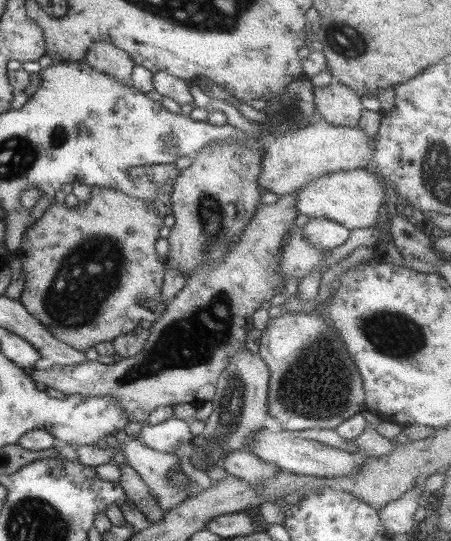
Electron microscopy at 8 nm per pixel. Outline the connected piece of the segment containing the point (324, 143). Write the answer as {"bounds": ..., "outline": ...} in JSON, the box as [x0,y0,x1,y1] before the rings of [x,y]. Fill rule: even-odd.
{"bounds":[258,120,375,196],"outline":[[[325,120],[264,138],[258,188],[278,196],[291,194],[312,180],[341,170],[366,169],[372,166],[375,150],[374,137],[367,136],[359,127],[335,126]]]}

